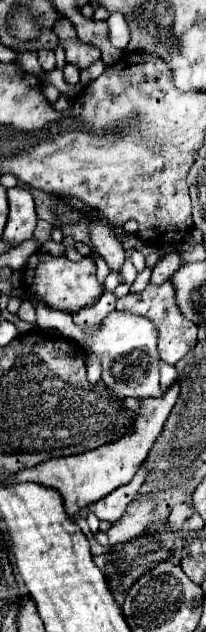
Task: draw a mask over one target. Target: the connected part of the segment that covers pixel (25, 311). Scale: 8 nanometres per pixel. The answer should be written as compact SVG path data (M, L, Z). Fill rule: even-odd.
M27 299L21 303L21 307L19 307L19 311L17 311L17 317L19 317L21 321L35 323L35 309L33 309L33 305L31 305Z

